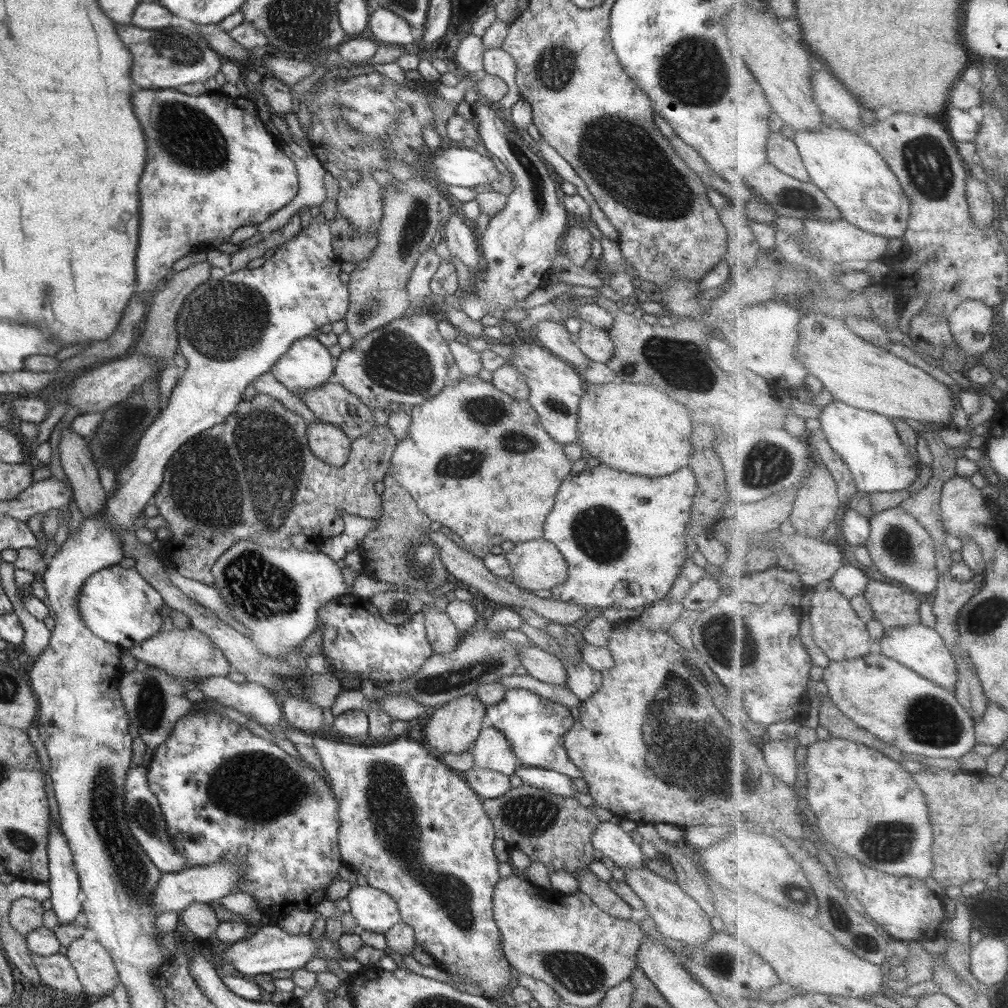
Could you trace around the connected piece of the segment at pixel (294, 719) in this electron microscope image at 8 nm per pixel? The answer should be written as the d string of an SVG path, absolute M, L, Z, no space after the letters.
M289 697L281 708L285 724L294 730L312 734L326 729L323 711L310 702Z

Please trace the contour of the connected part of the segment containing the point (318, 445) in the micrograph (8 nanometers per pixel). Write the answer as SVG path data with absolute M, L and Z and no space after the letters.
M322 421L307 422L306 438L312 454L322 462L336 468L348 462L352 439L341 428Z

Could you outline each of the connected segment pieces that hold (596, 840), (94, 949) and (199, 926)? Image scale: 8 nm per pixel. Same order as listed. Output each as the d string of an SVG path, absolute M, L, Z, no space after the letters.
M601 822L593 833L591 843L602 856L608 856L622 868L642 868L649 860L640 845L633 842L630 834L617 823Z
M77 938L65 955L79 976L83 992L105 996L121 983L110 952L100 942Z
M192 902L184 907L180 913L180 920L184 922L190 933L199 939L210 938L221 923L209 903Z

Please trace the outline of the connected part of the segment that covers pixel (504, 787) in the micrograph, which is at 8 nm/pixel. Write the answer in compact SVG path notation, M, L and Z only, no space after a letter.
M472 768L462 773L464 779L479 797L483 799L500 798L510 790L509 776L489 769Z

